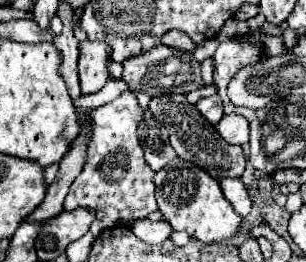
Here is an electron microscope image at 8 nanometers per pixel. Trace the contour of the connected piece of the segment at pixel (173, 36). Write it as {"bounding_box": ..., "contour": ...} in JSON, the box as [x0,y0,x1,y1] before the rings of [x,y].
{"bounding_box":[162,29,196,53],"contour":[[[172,29],[172,31],[164,33],[162,43],[168,45],[168,47],[174,47],[174,49],[184,49],[188,53],[192,53],[196,49],[196,45],[192,43],[192,39],[186,33],[180,33],[180,29]]]}

